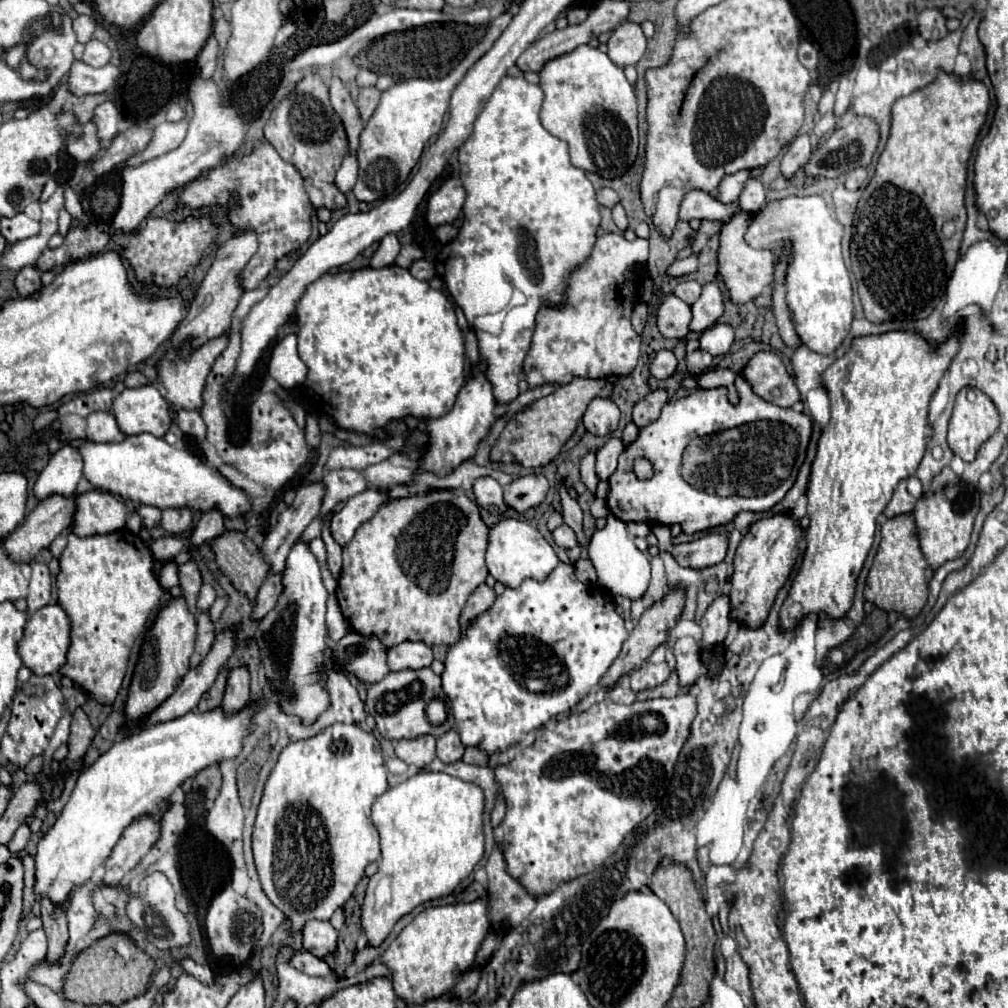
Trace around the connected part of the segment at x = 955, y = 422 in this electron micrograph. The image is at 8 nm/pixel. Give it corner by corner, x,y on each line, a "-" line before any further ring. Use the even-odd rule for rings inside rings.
963,388
957,394
953,416
949,420
949,448
953,450
955,456
961,456
965,462
973,462
981,444
989,440
995,432
999,430
999,412
995,412
995,404
991,402
989,396
985,396
977,388

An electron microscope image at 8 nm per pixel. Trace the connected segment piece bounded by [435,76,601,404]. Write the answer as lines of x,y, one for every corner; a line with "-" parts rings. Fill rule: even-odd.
505,76
493,90
483,112
475,120
471,136
459,148
461,180
467,190
467,200
463,206
465,218
457,238
439,252
435,268
467,318
503,310
507,304
511,304
515,290
521,290
527,298
527,304
511,308
499,336
475,332
479,340
479,356
485,362
485,376
493,386
497,404
509,404
519,396
519,374
531,348
535,316
541,308
547,308
547,304
559,304
559,300
563,300
567,276
575,264
583,264
583,260
591,256
591,248
597,240
597,228
601,224
595,188
585,172
571,164
567,142
559,140
541,126
541,104
543,90
537,84
529,84
523,76

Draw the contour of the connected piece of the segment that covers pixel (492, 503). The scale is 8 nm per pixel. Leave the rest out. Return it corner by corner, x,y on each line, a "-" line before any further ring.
479,478
473,484
473,492
475,492
475,500
481,508
485,508
489,514
501,516
509,510
507,502
503,500
503,488
497,480
493,478

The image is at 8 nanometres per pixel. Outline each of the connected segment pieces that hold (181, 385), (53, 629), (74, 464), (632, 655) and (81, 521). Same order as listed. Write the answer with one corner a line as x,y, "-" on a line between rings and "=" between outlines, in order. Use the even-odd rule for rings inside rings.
221,336
221,338
215,338
207,344
203,344
201,348
197,348
189,360
181,360
177,356
177,352
173,348
167,350
167,354
161,358
157,370
159,370
159,380
163,382
163,386
167,388
167,400
169,404
173,406
171,412
179,410
179,408
189,408
189,410
199,410
203,400
201,400
201,392
203,392
203,386
205,386
205,378
211,370
211,364
215,362
215,358
223,352
223,348
227,346
227,336
=
47,604
39,612
35,612
33,618
27,622
25,634
19,642
19,656
35,676
47,676
57,672
65,664
69,646
71,646
71,620
67,612
59,604
=
63,444
41,470
39,480
35,482
35,494
39,500
51,494
73,496
77,482
83,476
83,458
77,448
=
671,588
671,590
667,592
667,596
663,596
661,602
655,602
649,610
645,610
643,616
641,616
641,620
639,620
639,624
633,628
633,632
631,632
629,638
625,640
625,644
623,644
623,648
621,648
621,654
619,654
617,660
611,664
609,672
601,678
601,686
615,684
621,676
625,676
625,674
629,674
631,670
639,668
639,666
653,654
653,650
667,640
669,630
675,628
675,624
677,624
681,612
683,612
683,608
685,608
685,588
=
91,490
77,494
77,512
73,518
73,530
77,536
97,536
121,530
127,520
125,502
109,492

